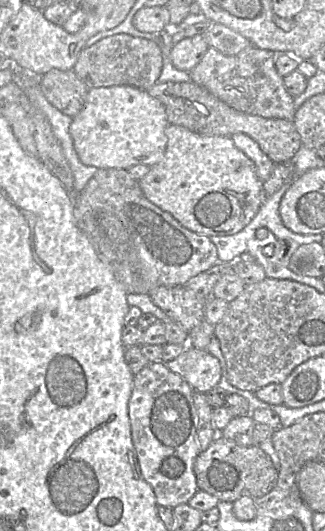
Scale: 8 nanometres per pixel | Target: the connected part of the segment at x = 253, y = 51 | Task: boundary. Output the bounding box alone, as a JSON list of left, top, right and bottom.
[189,46,294,121]

